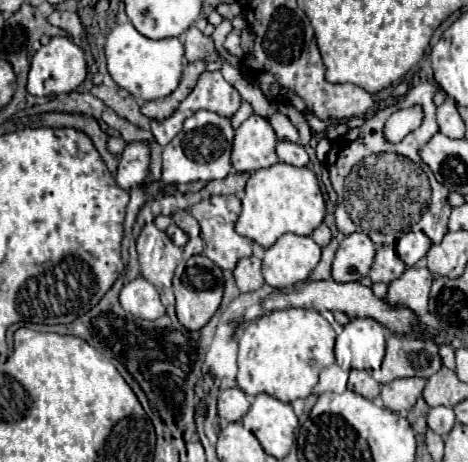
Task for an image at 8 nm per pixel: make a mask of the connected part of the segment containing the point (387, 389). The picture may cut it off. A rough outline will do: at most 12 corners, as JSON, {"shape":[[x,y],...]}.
{"shape":[[400,378],[382,386],[388,410],[406,414],[420,398],[424,378]]}

